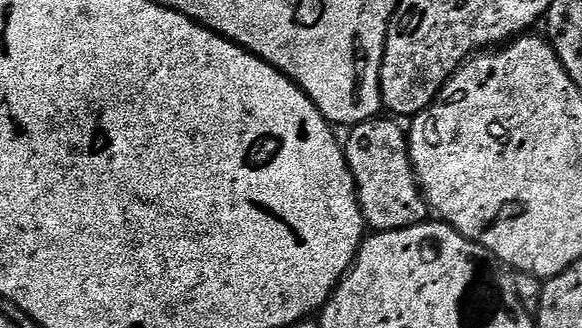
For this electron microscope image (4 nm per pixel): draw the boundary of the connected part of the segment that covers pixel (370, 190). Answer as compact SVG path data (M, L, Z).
M376 118L354 125L345 136L343 157L355 179L355 192L363 211L363 222L377 232L401 230L417 226L428 219L427 200L419 188L415 168L411 164L409 136L398 119Z

